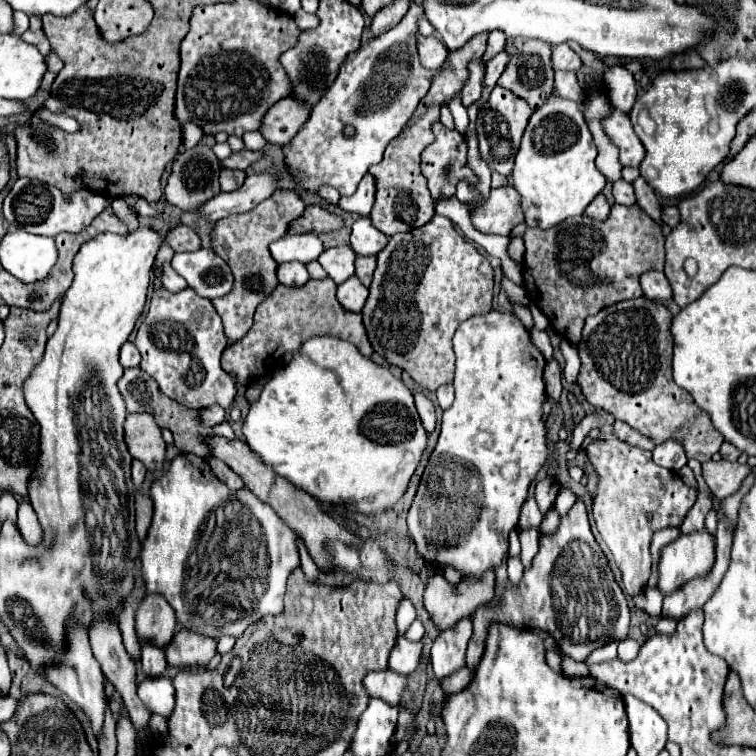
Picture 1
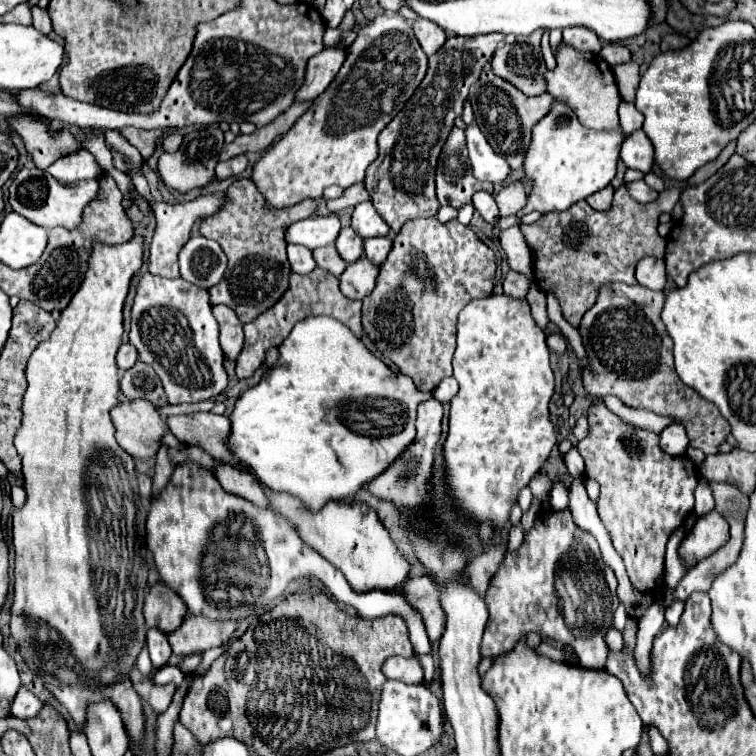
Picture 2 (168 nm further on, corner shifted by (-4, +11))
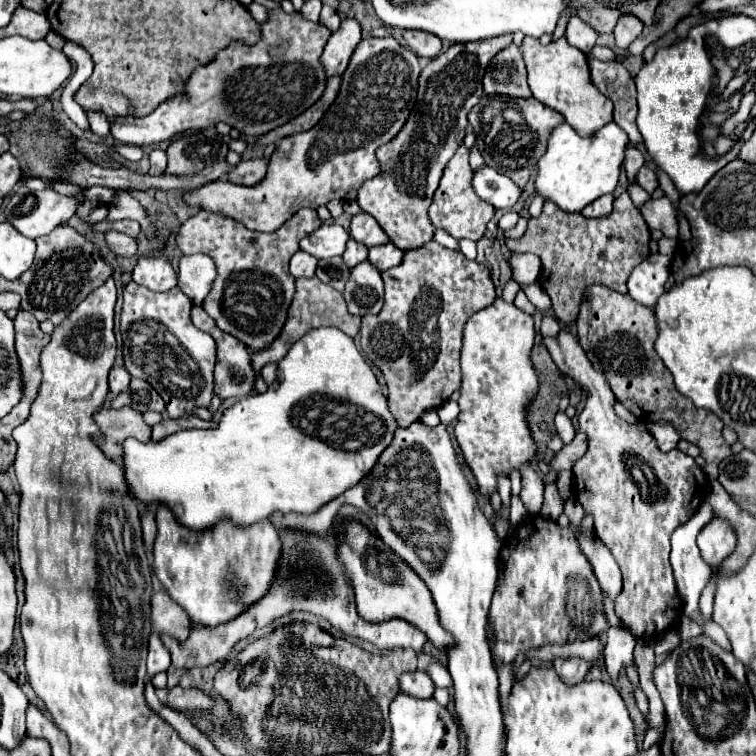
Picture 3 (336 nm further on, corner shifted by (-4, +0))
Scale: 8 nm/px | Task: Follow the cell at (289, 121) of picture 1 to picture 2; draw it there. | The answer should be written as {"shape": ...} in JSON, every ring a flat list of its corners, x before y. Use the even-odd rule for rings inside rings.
{"shape":[[339,40,337,48,323,48,323,52,315,54,309,60,305,84,297,92,299,102,315,100,329,86,329,82,335,78,335,74,345,62,345,52,347,52,347,46,343,44,343,40]]}

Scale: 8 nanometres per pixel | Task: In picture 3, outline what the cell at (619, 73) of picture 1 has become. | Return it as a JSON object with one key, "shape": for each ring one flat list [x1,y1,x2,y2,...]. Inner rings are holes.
{"shape":[[627,143,627,149,625,149,625,159,623,159,623,167,627,171,627,177,629,181,635,181,635,171,639,171,639,167,645,163,643,159,643,153,641,149,635,145,635,143]]}

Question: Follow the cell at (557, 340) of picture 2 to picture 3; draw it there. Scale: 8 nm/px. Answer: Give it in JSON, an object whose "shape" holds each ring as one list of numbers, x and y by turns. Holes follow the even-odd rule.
{"shape":[[545,315,543,323,541,323,541,335,543,337,555,337,561,329,561,323,553,317,553,315]]}

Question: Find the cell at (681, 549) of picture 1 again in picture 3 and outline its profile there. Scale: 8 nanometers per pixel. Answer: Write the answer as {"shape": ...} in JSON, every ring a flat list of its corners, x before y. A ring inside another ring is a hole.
{"shape":[[713,517,697,537,701,557,713,569,717,569,721,561,731,555,731,551,735,549,735,541,737,539,731,525,719,517]]}

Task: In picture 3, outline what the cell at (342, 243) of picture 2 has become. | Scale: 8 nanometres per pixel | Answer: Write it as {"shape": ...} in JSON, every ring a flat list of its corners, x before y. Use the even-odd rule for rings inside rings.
{"shape":[[349,239,347,249,343,253,343,261,347,263,349,269,353,269,355,265,367,261,367,247,363,247,363,243,357,243,355,239]]}

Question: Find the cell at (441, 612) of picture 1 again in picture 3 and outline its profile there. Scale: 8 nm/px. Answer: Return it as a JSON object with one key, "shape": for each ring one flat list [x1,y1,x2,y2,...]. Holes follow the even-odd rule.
{"shape":[[287,533,287,547,285,547,285,535,283,539,283,559,279,575,275,577,275,583,271,591,259,601,253,603,245,613,241,613,237,619,217,625,217,627,197,627,191,631,187,641,175,641,169,635,161,637,163,645,171,653,173,667,177,669,191,669,191,667,205,667,215,661,221,661,227,657,227,653,233,649,233,645,241,639,247,639,257,627,263,627,277,617,289,615,291,611,309,611,313,615,319,615,327,619,335,629,343,631,345,635,365,639,379,649,395,649,395,647,411,647,413,651,423,651,423,645,427,643,427,635,419,631,415,625,405,623,403,619,389,619,371,623,359,617,355,609,355,601,351,595,351,587,343,583,343,571,339,571,339,563,335,563,335,551,331,551,331,543,325,543,319,535,313,533]]}

